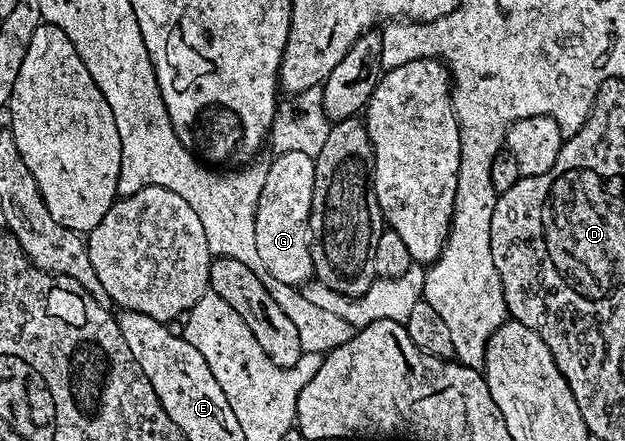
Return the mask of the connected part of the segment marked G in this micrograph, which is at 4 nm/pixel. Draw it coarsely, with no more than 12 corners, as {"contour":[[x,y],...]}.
{"contour":[[274,155],[257,210],[263,266],[314,279],[315,159]]}

